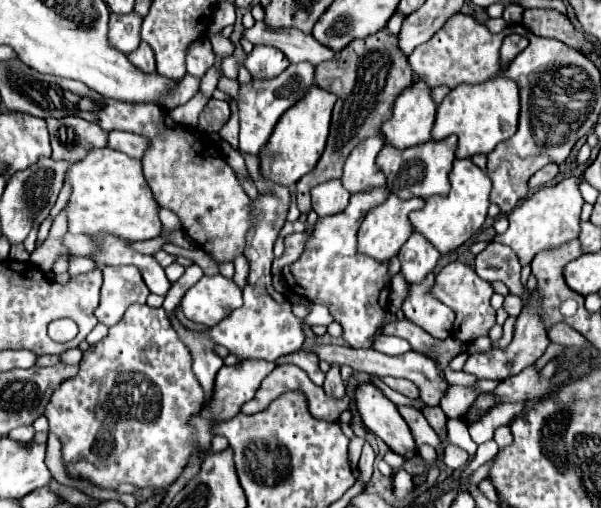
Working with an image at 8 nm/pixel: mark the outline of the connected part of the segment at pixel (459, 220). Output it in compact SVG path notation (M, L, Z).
M456 159L450 171L450 193L434 195L426 199L426 205L410 213L410 223L414 231L422 233L440 253L448 253L468 241L484 223L488 215L488 193L492 189L490 177L480 171L470 159Z

